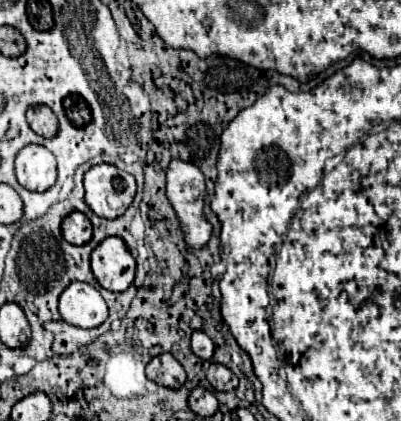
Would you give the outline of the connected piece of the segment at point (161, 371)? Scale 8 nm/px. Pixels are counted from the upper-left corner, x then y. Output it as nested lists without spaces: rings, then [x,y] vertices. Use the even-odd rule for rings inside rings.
[[[158,355],[146,365],[146,375],[160,387],[168,389],[180,389],[186,383],[186,371],[184,367],[170,355]]]

